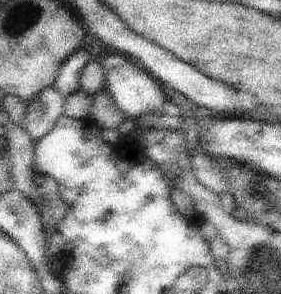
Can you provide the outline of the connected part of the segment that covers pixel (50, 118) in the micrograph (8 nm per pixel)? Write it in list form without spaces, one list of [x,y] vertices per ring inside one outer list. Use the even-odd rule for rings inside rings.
[[[55,87],[44,88],[38,98],[28,100],[25,106],[23,126],[34,142],[50,134],[58,118],[65,114],[64,98]]]

